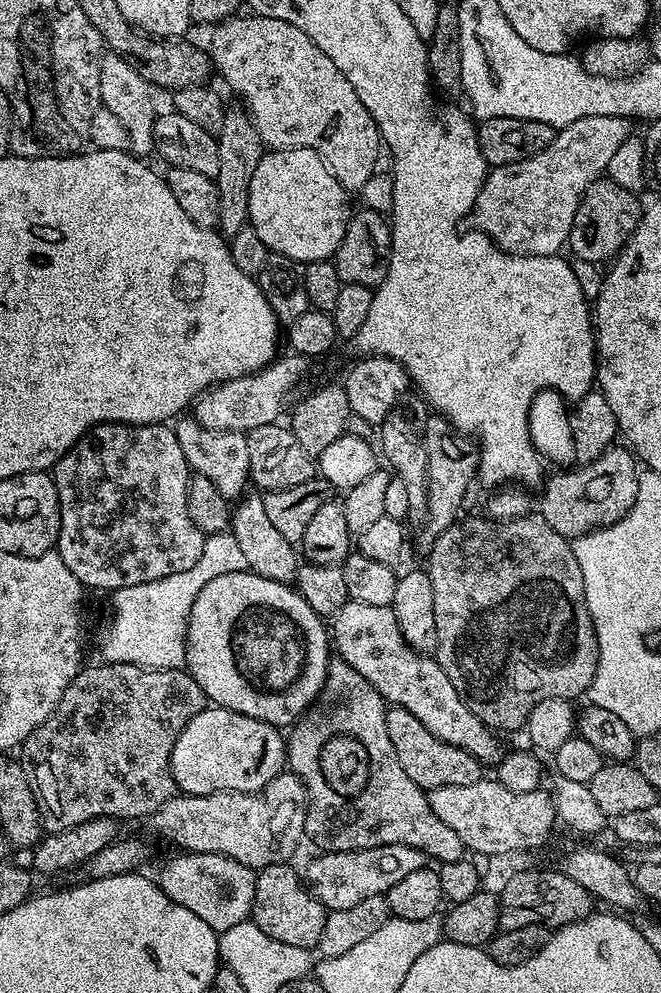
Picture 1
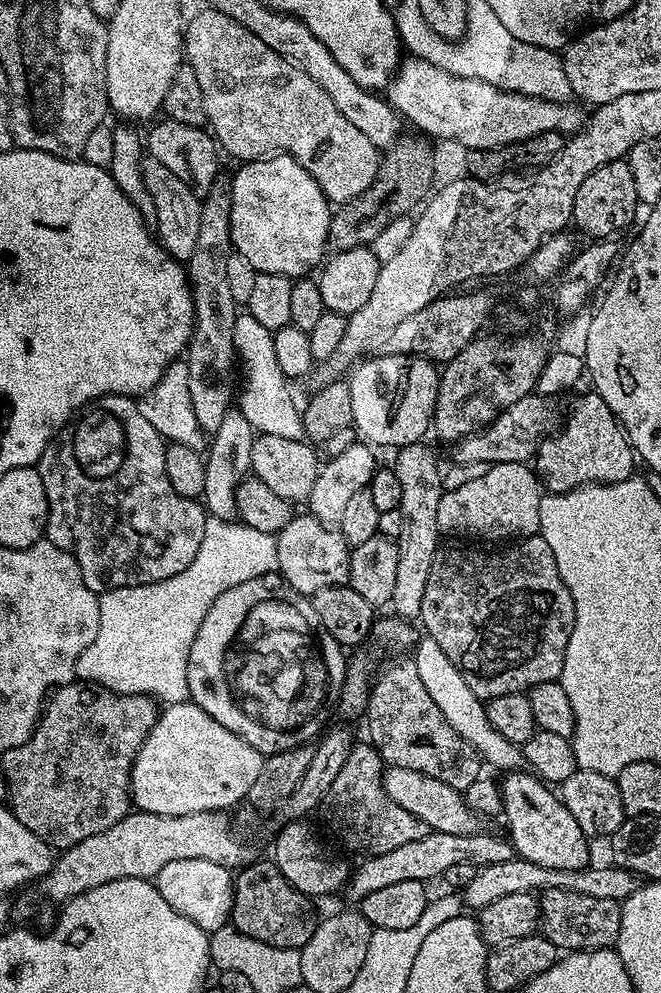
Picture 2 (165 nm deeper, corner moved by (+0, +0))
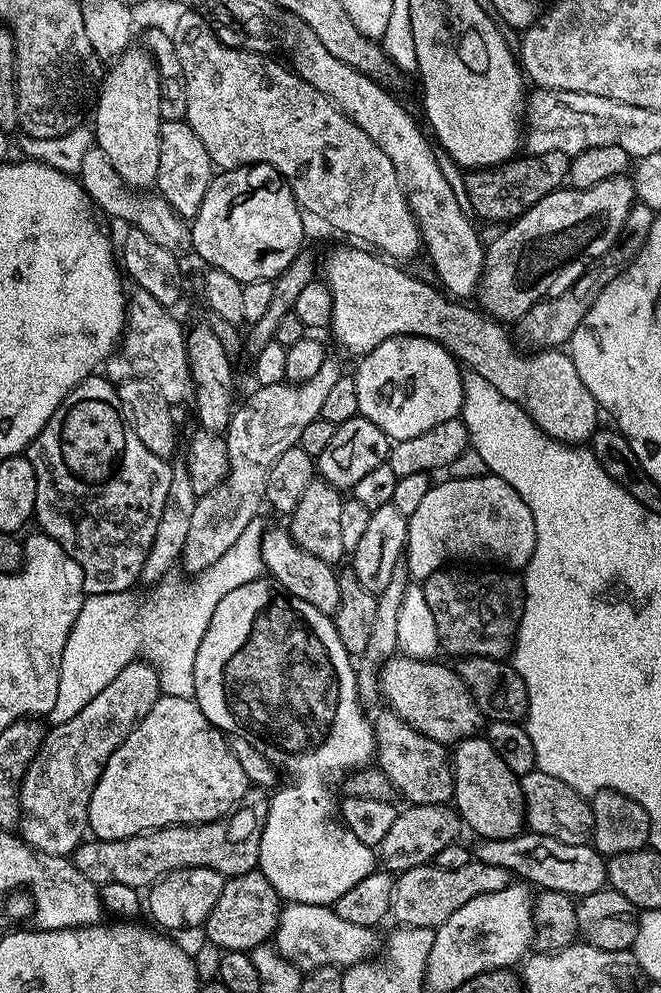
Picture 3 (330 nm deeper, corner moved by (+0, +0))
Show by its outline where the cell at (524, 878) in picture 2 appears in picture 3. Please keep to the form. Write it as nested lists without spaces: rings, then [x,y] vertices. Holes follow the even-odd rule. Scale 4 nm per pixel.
[[[470,862],[462,870],[442,870],[435,863],[423,864],[395,877],[390,916],[400,926],[437,929],[447,924],[450,914],[464,912],[471,899],[501,891],[511,885],[513,880],[514,876],[508,870],[479,862]]]

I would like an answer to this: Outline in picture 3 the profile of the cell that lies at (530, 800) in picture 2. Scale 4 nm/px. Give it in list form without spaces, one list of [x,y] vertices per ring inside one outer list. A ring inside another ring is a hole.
[[[479,736],[459,741],[454,748],[454,775],[454,807],[459,812],[461,821],[477,832],[477,837],[498,840],[521,835],[526,824],[522,780],[496,753],[491,739]]]

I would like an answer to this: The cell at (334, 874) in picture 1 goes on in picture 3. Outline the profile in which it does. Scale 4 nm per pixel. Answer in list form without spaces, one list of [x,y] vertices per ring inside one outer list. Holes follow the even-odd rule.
[[[533,832],[513,839],[481,839],[479,843],[476,852],[474,848],[474,856],[479,863],[506,869],[515,877],[522,877],[545,891],[562,892],[579,898],[601,891],[607,885],[607,861],[587,843],[570,844]]]

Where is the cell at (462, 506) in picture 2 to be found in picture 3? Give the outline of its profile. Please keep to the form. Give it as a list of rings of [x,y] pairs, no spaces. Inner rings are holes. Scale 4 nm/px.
[[[483,475],[433,483],[418,510],[408,517],[406,567],[413,581],[423,582],[441,568],[460,562],[456,560],[472,560],[475,556],[493,560],[493,565],[504,570],[528,567],[536,545],[534,514],[510,482]]]

